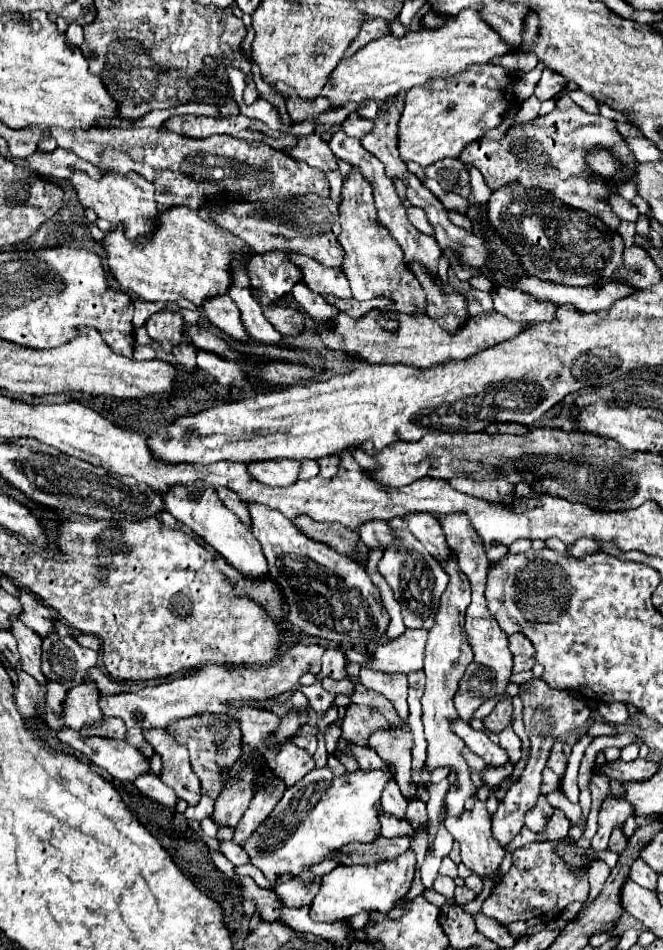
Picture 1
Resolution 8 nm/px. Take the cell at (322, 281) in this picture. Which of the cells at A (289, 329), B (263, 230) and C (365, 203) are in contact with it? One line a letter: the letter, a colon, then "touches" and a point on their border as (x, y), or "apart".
A: apart
B: touches (313, 258)
C: touches (347, 281)

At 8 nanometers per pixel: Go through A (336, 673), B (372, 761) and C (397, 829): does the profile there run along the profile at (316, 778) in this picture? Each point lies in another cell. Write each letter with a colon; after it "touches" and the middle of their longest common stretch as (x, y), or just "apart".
A: apart
B: touches (371, 769)
C: touches (379, 825)

